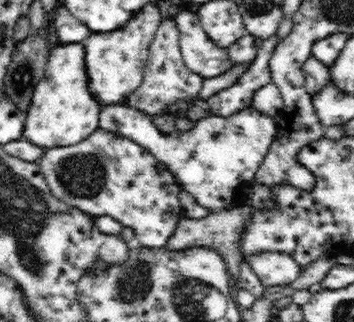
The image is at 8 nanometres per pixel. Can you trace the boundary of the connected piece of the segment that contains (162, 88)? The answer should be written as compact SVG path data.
M169 16L161 20L151 42L149 55L143 68L142 82L131 95L127 95L125 103L135 109L144 111L150 116L157 115L167 111L169 103L178 99L195 97L201 89L203 80L204 78L193 73L185 65L180 52L179 28L175 24L175 18Z

